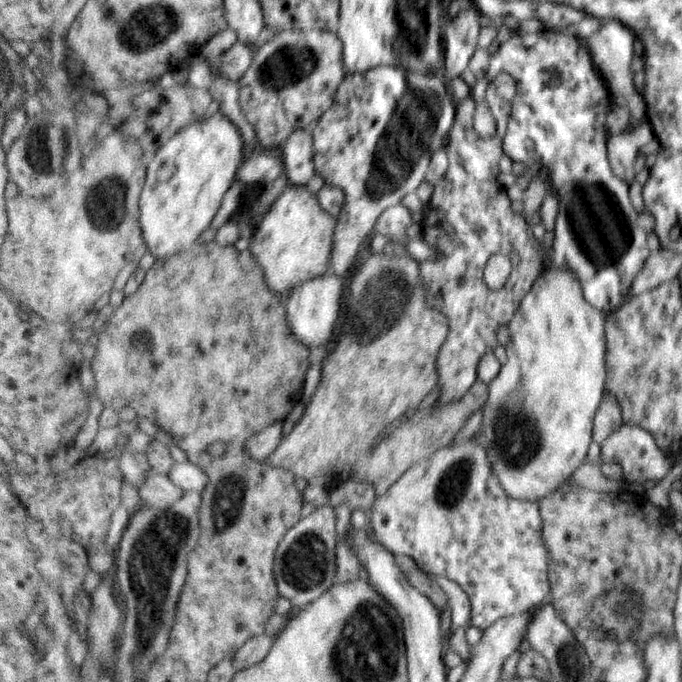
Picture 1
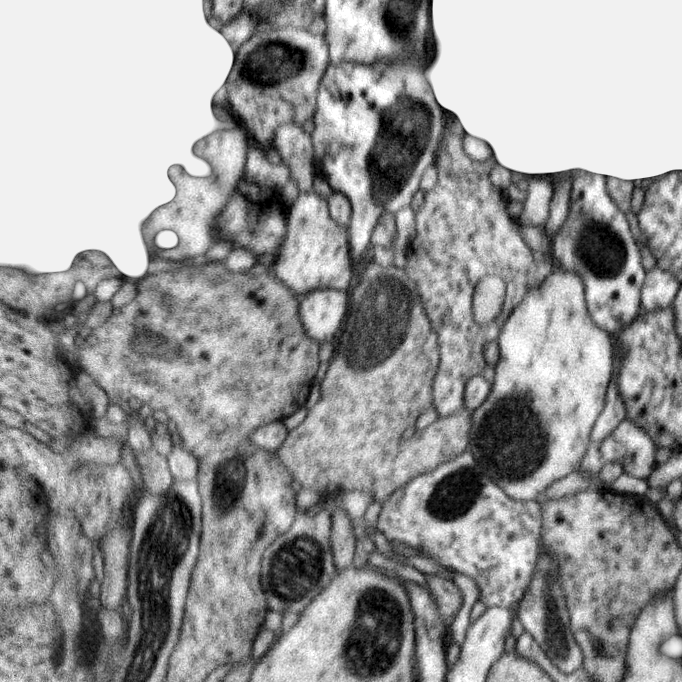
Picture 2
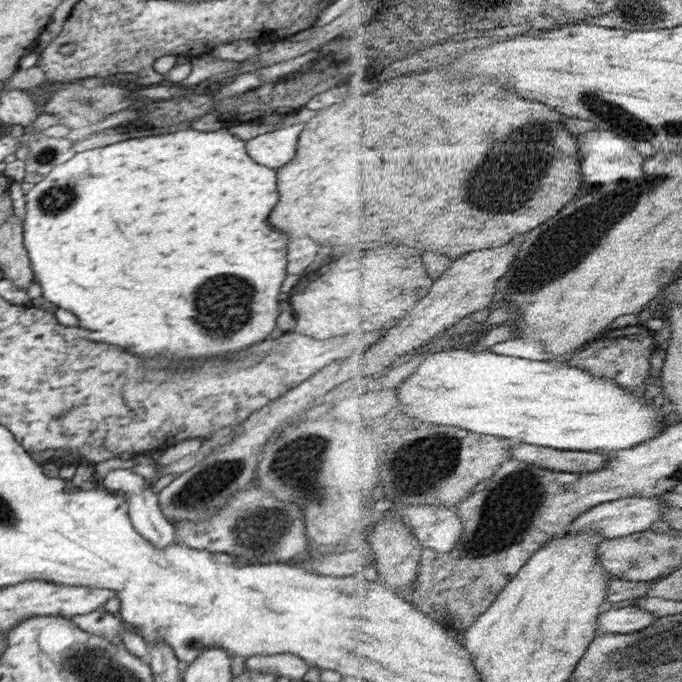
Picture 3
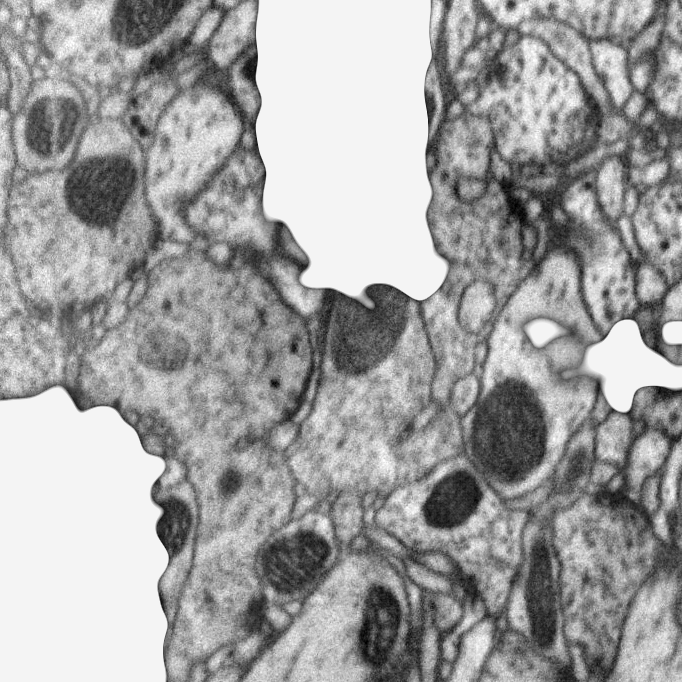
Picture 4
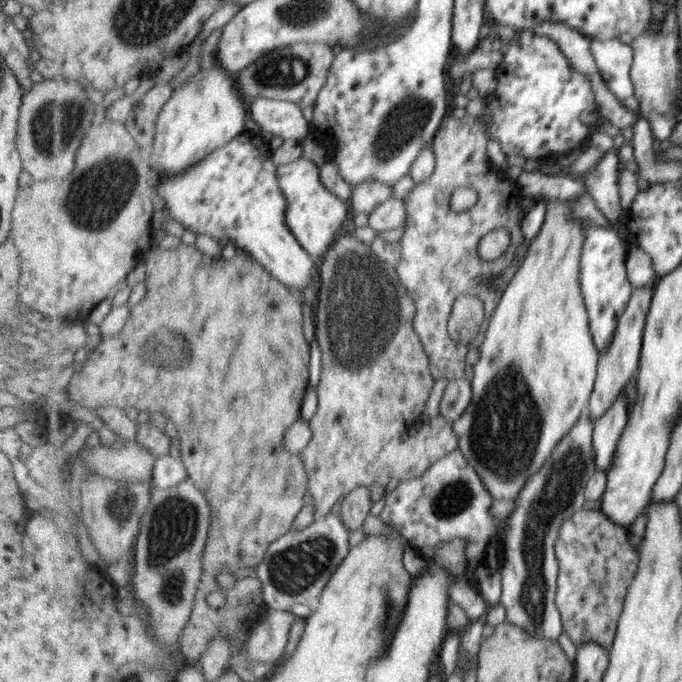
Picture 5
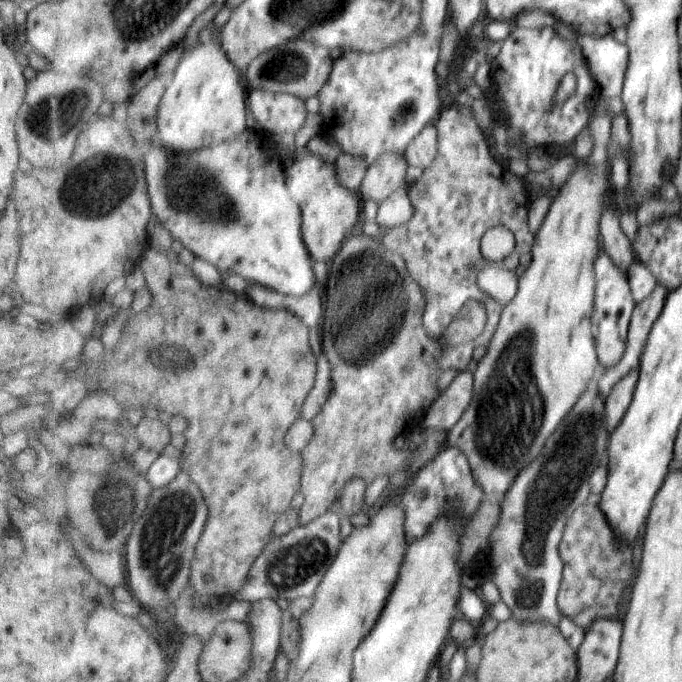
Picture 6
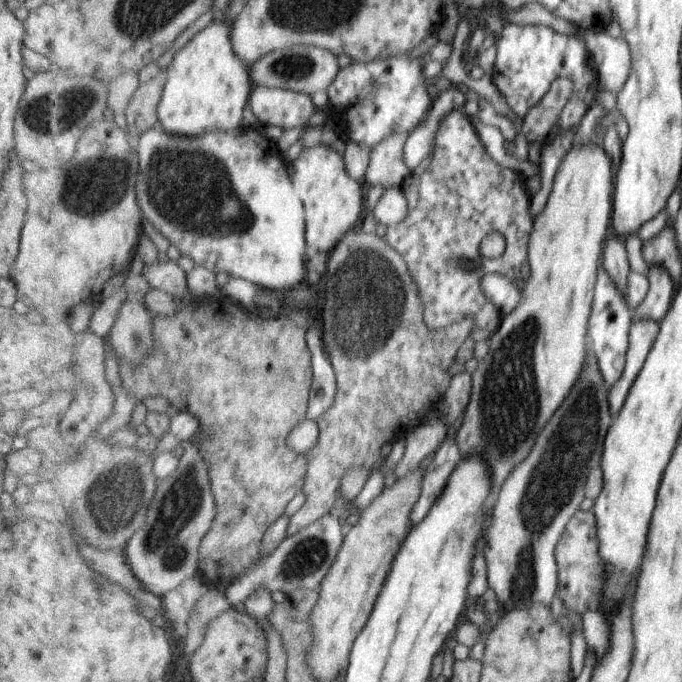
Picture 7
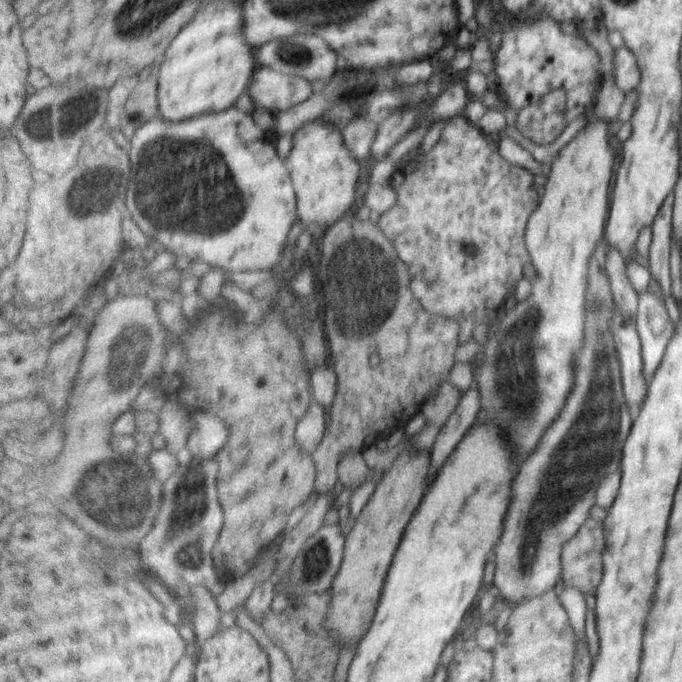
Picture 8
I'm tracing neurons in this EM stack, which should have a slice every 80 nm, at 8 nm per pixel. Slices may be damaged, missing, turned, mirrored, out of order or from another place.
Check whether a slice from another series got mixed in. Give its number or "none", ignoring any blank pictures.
3

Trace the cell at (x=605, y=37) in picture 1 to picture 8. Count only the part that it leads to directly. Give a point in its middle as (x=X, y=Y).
(x=626, y=72)

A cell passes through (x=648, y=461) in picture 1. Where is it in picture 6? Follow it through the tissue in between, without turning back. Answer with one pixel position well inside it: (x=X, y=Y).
(x=619, y=401)

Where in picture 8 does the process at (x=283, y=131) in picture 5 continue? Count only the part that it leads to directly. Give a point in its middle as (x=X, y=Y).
(x=279, y=92)

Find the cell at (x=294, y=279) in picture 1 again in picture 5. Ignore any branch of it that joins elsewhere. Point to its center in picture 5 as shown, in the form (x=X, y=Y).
(x=315, y=210)

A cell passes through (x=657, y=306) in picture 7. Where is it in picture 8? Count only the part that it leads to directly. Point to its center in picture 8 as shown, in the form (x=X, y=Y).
(x=661, y=247)

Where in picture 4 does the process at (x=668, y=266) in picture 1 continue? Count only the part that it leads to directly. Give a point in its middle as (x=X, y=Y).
(x=652, y=287)

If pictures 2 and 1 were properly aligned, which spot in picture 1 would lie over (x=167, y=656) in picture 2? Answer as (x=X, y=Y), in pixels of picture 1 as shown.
(x=167, y=641)

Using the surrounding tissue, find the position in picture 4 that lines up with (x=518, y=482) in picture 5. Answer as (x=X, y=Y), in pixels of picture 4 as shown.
(x=521, y=477)

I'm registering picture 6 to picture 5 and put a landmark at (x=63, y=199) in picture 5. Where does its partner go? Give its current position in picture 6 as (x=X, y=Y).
(x=61, y=188)

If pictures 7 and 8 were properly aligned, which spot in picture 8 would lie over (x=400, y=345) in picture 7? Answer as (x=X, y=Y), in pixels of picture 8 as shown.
(x=397, y=333)

